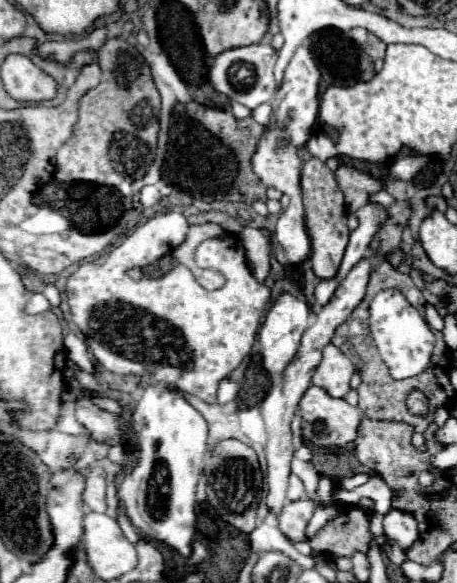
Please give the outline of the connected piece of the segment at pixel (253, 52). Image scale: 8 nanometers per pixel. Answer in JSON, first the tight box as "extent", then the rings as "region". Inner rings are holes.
{"extent":[209,43,279,109],"region":[[[257,43],[257,45],[247,45],[247,47],[237,47],[237,49],[223,51],[219,57],[215,57],[211,61],[211,69],[209,69],[211,85],[219,93],[227,95],[231,101],[239,101],[245,107],[255,109],[261,103],[271,101],[275,91],[277,91],[277,81],[273,77],[277,55],[279,53],[269,43]],[[235,63],[239,65],[237,75],[235,75]]]}

